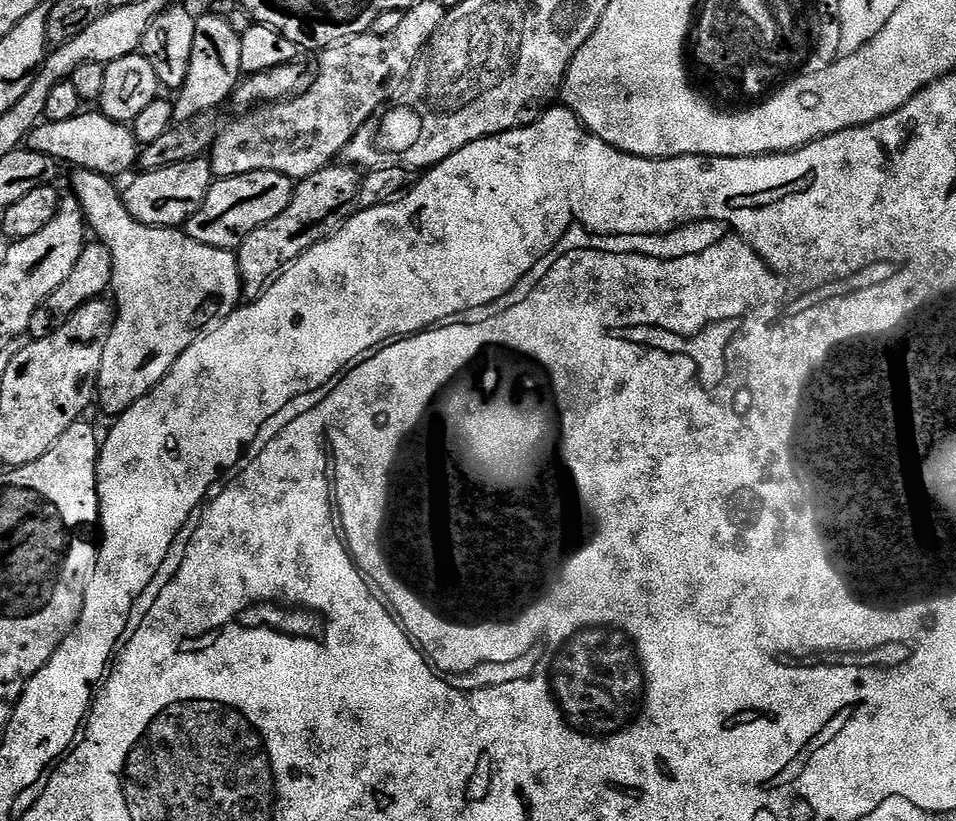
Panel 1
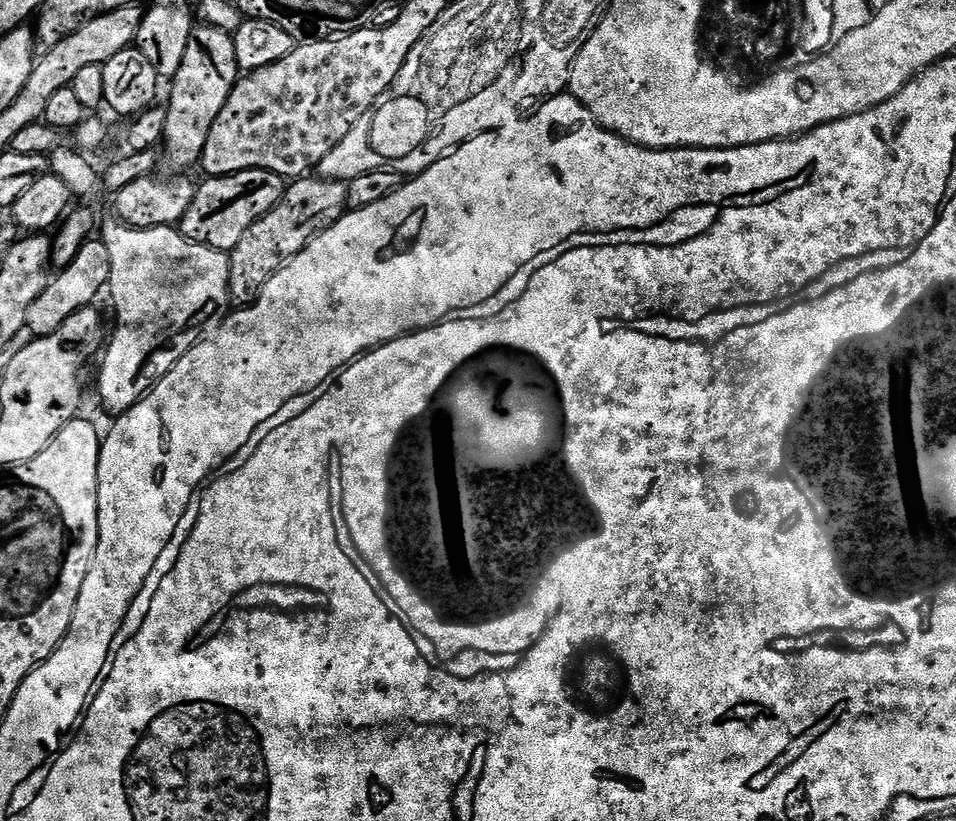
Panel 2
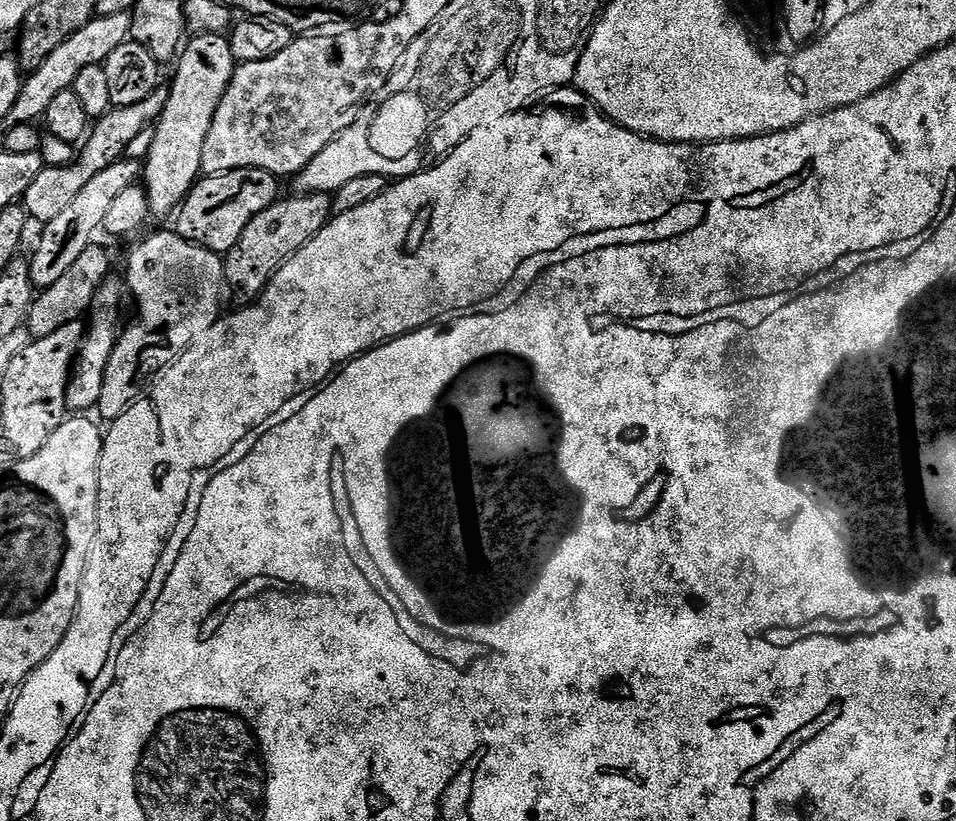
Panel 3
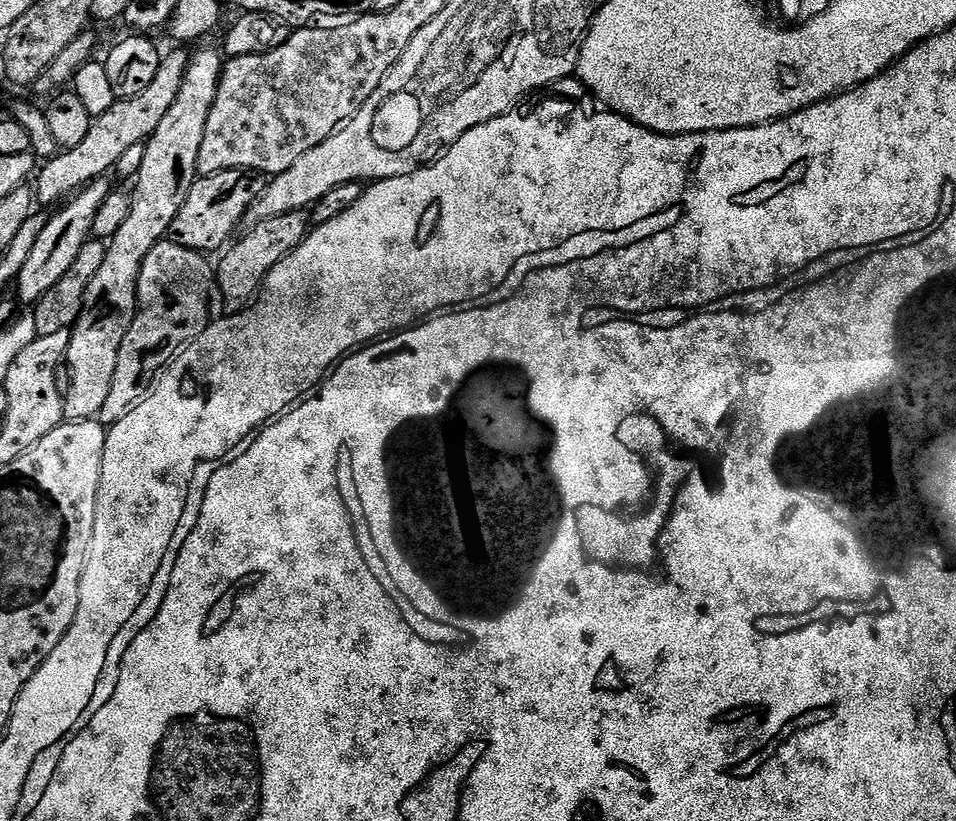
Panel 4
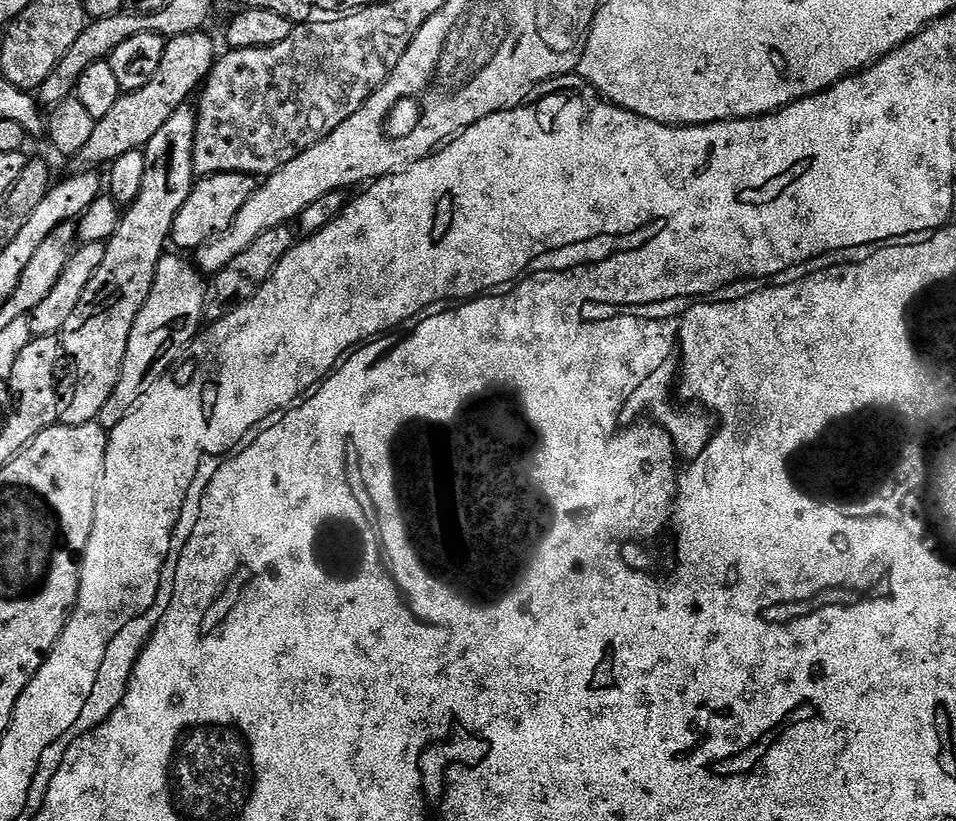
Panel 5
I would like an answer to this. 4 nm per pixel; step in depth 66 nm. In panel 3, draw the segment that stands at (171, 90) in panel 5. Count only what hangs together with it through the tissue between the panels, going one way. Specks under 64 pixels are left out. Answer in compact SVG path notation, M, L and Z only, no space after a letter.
M157 90L154 94L150 94L150 98L146 98L142 102L134 102L134 106L112 108L107 116L99 117L91 125L86 139L79 145L76 158L71 164L63 164L57 168L46 166L42 170L42 174L38 174L38 178L34 178L34 182L30 182L30 190L26 190L22 201L29 217L35 223L37 220L37 225L40 226L54 222L54 218L58 218L58 214L62 214L62 210L66 210L66 206L70 206L70 202L74 202L74 198L78 198L82 186L86 186L86 182L90 182L90 178L102 174L102 170L106 170L106 166L114 166L114 162L125 159L132 139L138 134L142 134L142 130L155 125L167 101L167 91Z

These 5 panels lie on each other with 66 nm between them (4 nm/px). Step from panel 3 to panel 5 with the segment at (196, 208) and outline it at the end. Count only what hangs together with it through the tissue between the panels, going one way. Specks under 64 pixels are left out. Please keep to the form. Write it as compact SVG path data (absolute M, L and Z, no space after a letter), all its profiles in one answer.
M219 172L197 179L186 202L182 202L182 210L178 210L174 218L171 243L177 244L180 248L195 250L221 236L230 226L230 222L238 218L238 210L246 206L250 194L254 194L256 187L257 177L251 176L248 172Z

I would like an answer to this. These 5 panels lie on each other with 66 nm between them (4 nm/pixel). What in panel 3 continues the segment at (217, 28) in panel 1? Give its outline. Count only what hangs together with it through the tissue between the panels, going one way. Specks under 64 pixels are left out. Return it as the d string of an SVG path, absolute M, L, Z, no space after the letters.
M227 35L192 36L183 45L178 63L175 65L176 77L172 80L172 88L167 89L168 101L154 125L156 129L154 143L150 146L150 154L142 161L142 187L148 193L148 211L153 217L168 215L171 217L184 203L192 185L201 179L202 146L206 146L206 134L210 134L210 122L214 122L218 102L222 102L222 94L226 94L226 86L234 74L237 63L232 53L231 39Z

